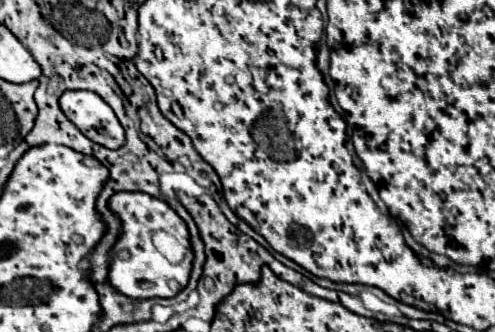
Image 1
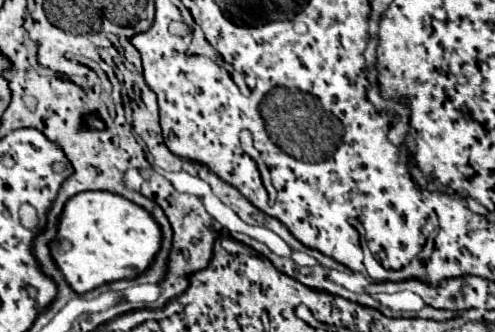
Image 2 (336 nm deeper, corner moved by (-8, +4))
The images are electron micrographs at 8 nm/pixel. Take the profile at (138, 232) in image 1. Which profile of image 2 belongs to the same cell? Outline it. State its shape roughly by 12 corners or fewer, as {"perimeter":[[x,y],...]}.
{"perimeter":[[112,192],[64,204],[50,248],[86,294],[152,264],[160,226]]}

